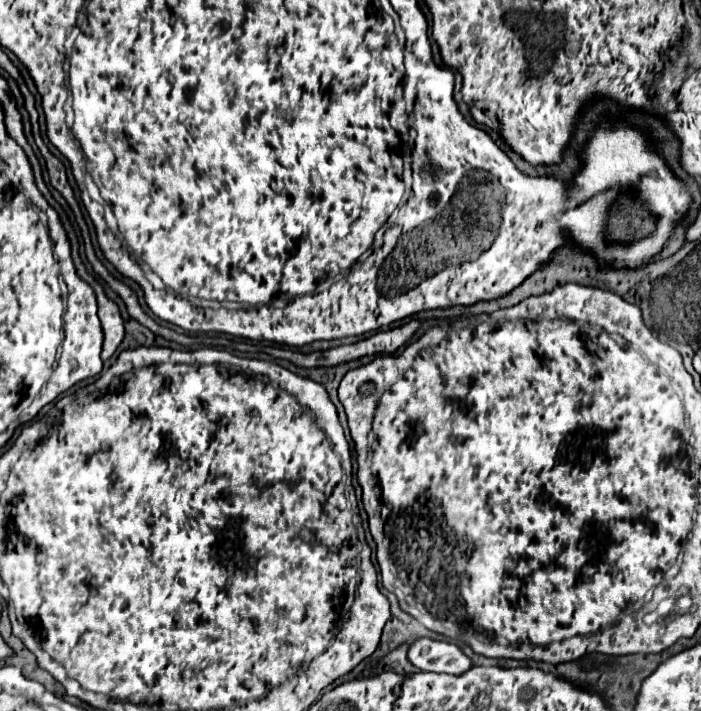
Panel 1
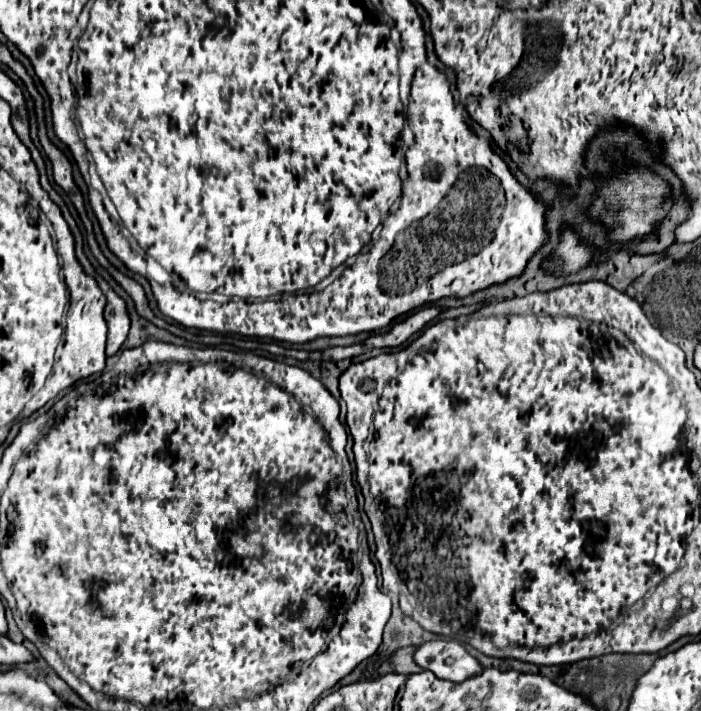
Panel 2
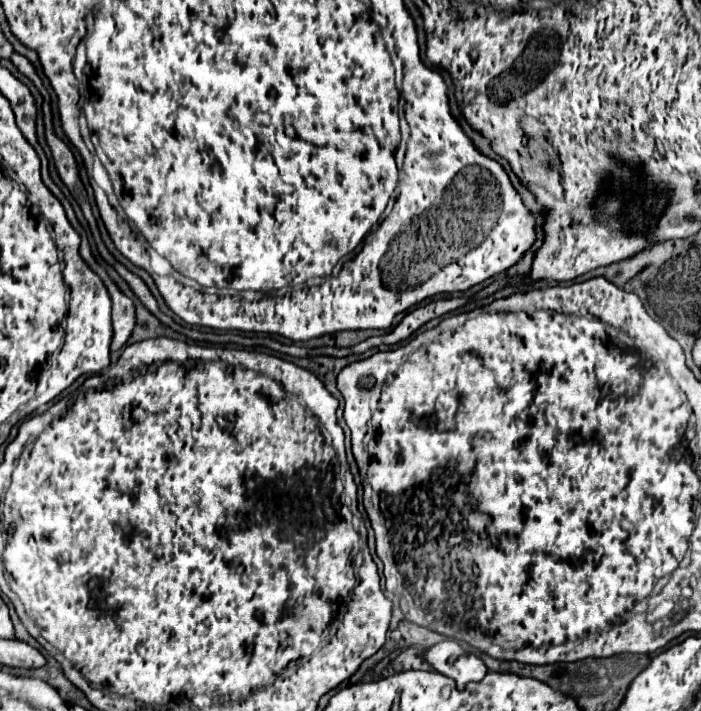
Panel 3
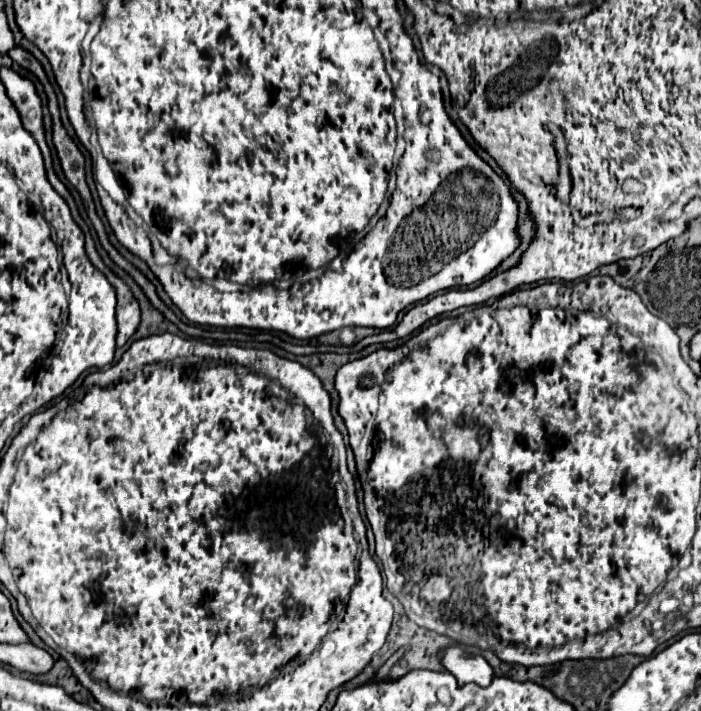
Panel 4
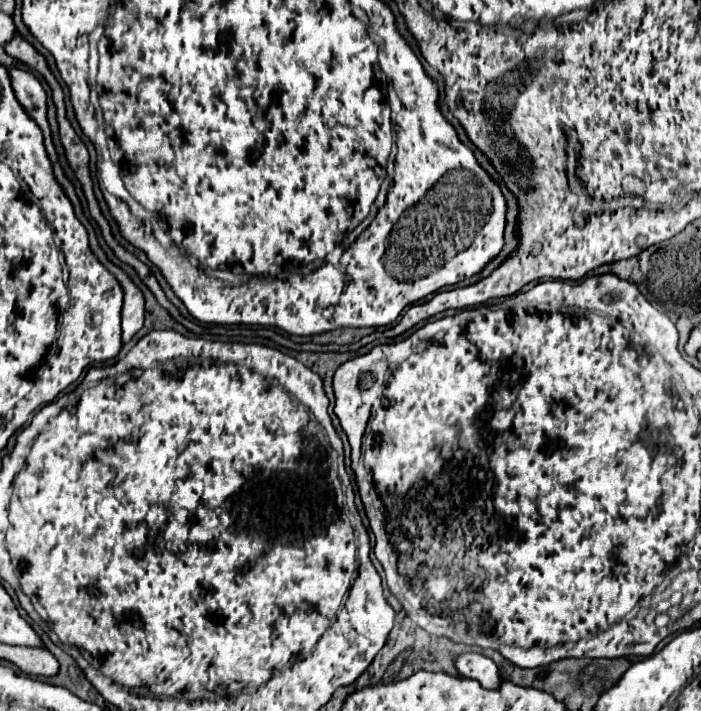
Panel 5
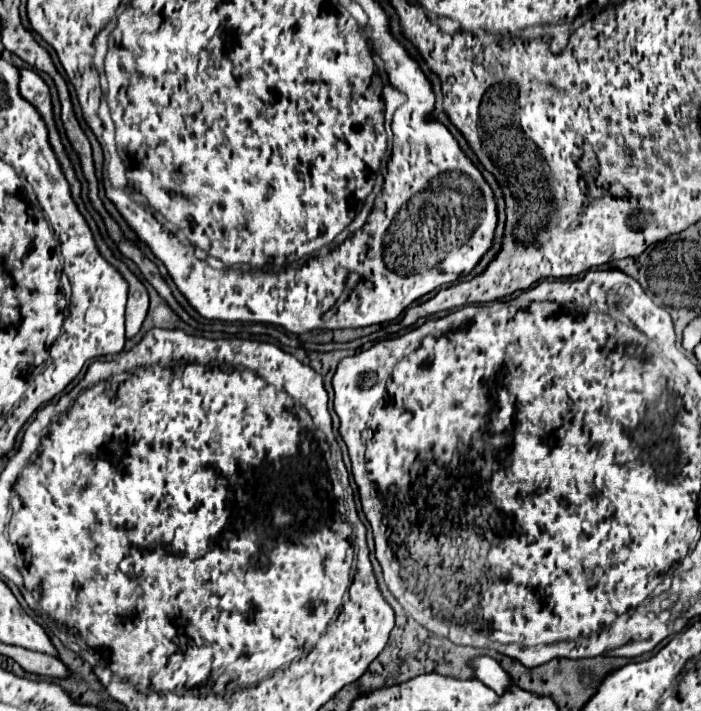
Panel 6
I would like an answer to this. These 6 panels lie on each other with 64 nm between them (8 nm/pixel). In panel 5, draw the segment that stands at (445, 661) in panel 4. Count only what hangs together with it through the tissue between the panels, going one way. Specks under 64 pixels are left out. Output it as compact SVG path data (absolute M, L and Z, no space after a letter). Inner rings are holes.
M474 652L458 654L454 660L454 668L458 670L458 676L478 680L482 688L498 688L502 682L496 664L482 654L474 654Z

